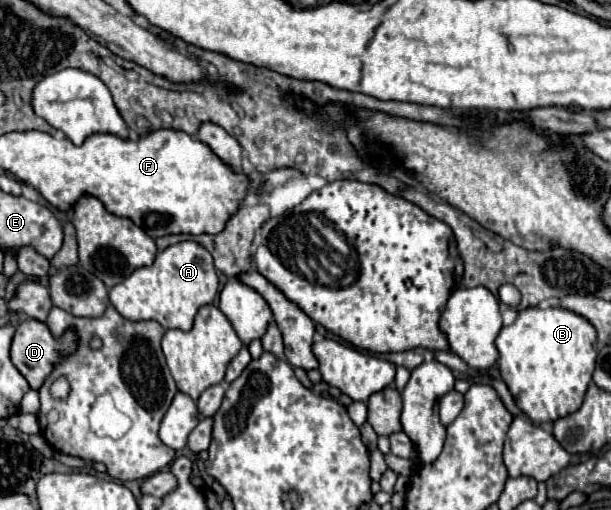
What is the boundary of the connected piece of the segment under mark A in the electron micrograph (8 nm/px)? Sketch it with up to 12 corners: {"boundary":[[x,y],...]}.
{"boundary":[[170,245],[110,289],[132,321],[190,331],[218,295],[212,255]]}

